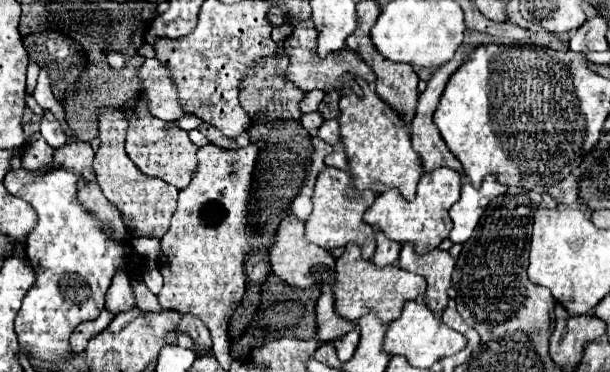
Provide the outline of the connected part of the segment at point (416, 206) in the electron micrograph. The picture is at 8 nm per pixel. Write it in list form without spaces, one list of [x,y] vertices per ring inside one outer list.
[[[437,168],[437,170],[433,170],[433,172],[421,176],[421,180],[419,180],[419,184],[417,184],[417,196],[415,196],[413,202],[403,200],[403,198],[397,194],[397,190],[387,190],[385,194],[377,196],[377,200],[373,202],[373,206],[363,214],[363,222],[367,222],[367,224],[373,226],[373,228],[379,228],[389,240],[399,242],[399,244],[411,242],[411,244],[415,246],[415,252],[417,252],[417,254],[427,254],[427,252],[435,250],[435,248],[449,236],[449,232],[451,232],[451,228],[453,228],[453,222],[451,222],[451,218],[449,218],[449,208],[459,200],[461,182],[463,182],[463,180],[461,180],[461,176],[459,176],[455,170],[451,170],[451,168]]]

